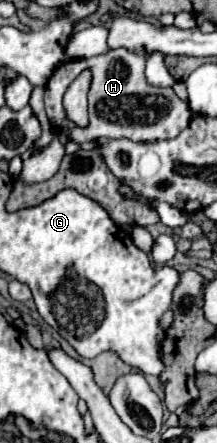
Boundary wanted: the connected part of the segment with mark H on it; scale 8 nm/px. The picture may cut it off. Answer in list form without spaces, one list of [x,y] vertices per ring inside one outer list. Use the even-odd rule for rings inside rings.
[[[111,50],[93,58],[81,58],[63,62],[45,86],[45,110],[47,116],[57,130],[55,140],[41,150],[37,156],[31,156],[23,162],[23,170],[17,180],[23,184],[37,184],[49,180],[61,164],[65,154],[65,138],[71,136],[75,142],[91,142],[93,138],[129,138],[133,142],[153,142],[153,140],[169,140],[175,138],[189,124],[189,110],[185,102],[177,98],[173,88],[155,88],[145,82],[145,60],[141,54],[133,54],[129,50]],[[83,72],[91,72],[91,86],[87,92],[89,102],[89,126],[77,128],[65,118],[63,94],[67,86]]]

